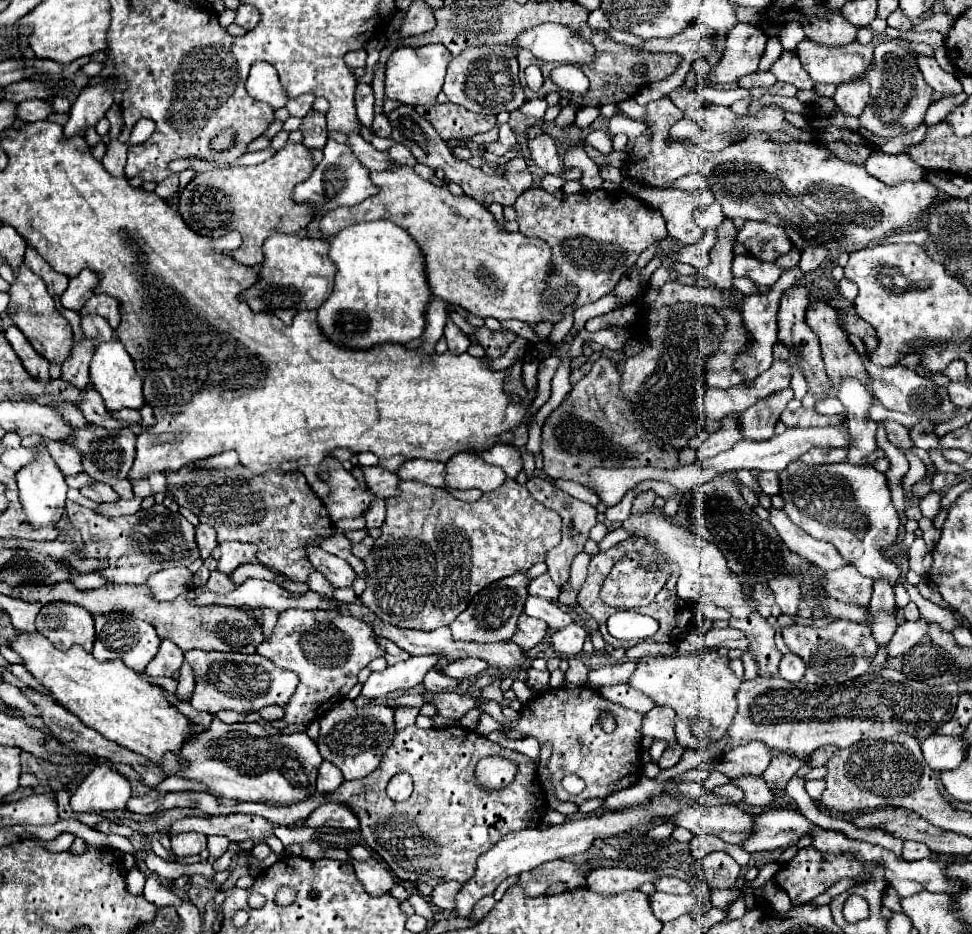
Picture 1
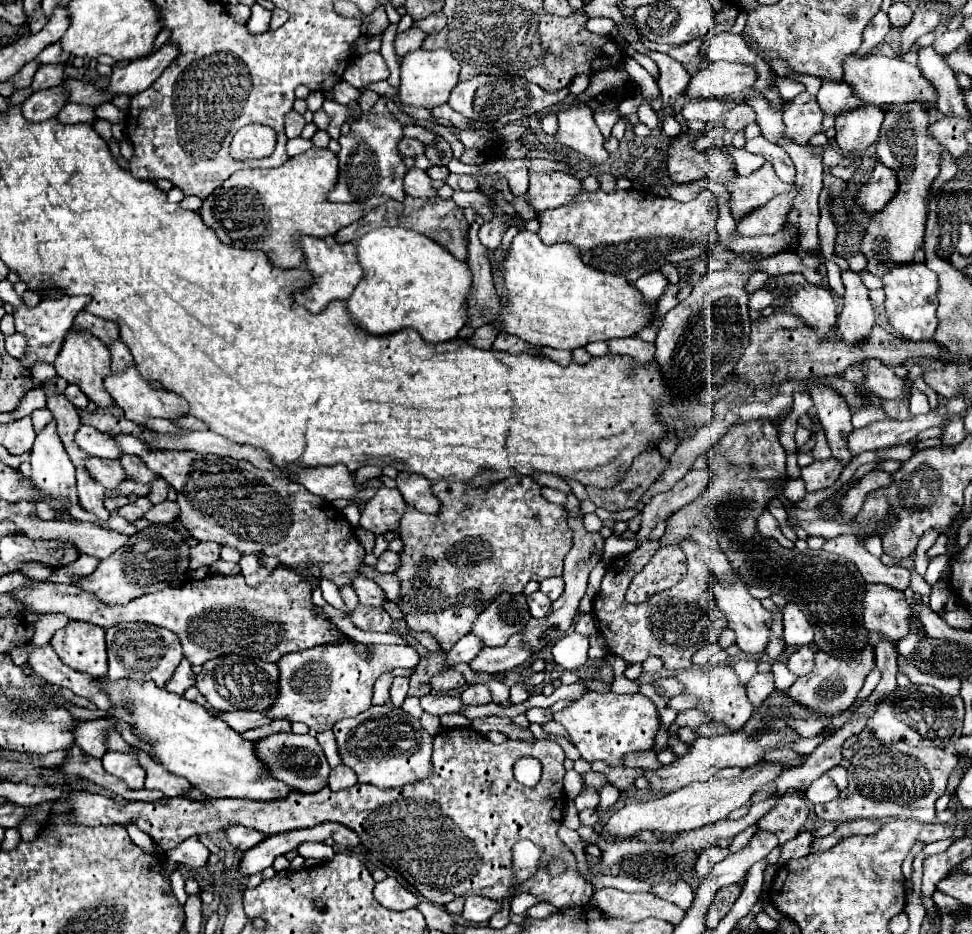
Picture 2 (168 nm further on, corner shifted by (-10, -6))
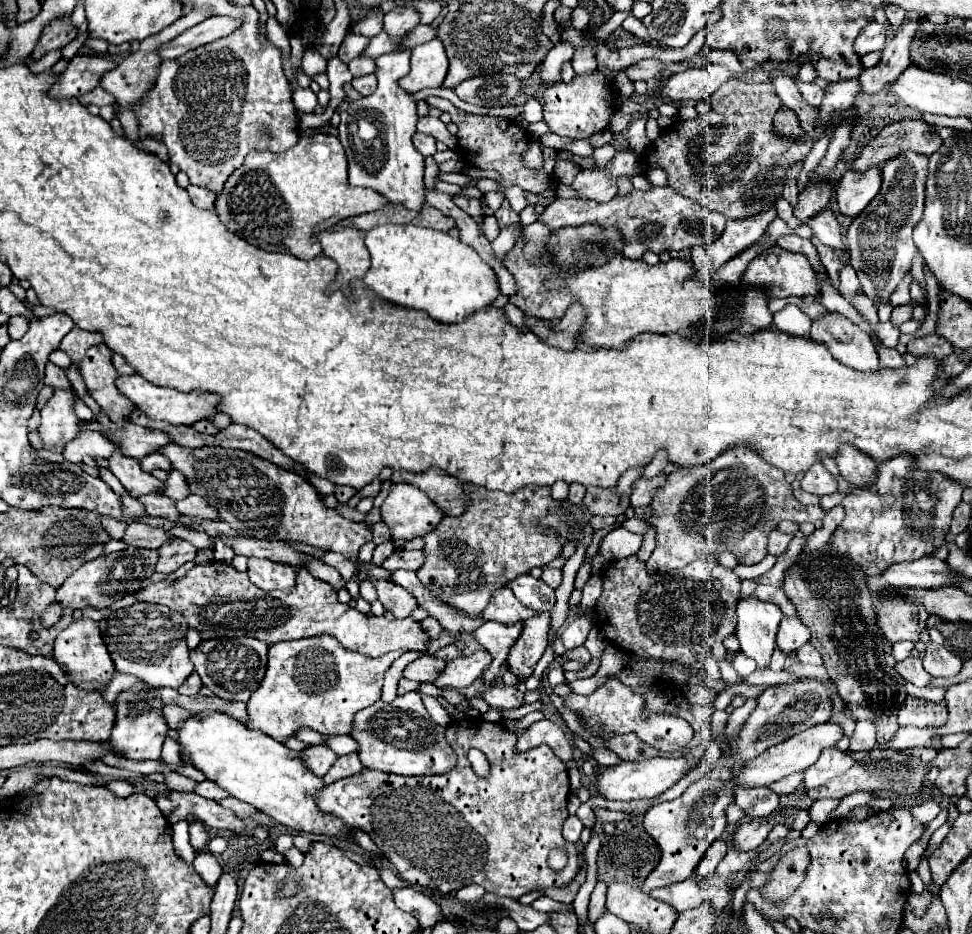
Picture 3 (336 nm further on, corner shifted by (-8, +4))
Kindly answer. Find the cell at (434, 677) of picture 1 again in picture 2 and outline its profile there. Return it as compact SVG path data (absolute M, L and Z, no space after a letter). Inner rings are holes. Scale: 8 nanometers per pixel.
M471 684L463 690L461 700L463 700L463 704L479 704L481 706L481 704L491 702L491 692L483 684Z

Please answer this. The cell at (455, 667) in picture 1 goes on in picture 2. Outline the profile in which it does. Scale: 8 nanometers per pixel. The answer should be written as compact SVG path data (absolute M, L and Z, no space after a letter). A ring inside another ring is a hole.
M455 668L443 670L441 674L437 674L437 676L431 678L431 686L433 686L435 690L451 690L451 688L459 688L459 686L463 686L463 684L467 684L467 680L465 680L463 674L457 672Z

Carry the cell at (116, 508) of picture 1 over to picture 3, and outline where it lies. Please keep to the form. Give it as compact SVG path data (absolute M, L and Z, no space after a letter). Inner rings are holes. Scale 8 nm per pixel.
M191 494L185 500L177 502L177 510L185 516L197 516L197 518L209 518L209 520L217 520L217 510L213 510L213 506L209 506L209 502L205 502L205 498Z

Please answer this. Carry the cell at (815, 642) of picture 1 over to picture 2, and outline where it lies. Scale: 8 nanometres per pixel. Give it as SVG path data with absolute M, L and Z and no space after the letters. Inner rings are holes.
M867 644L867 648L863 648L863 652L849 652L847 656L835 656L829 652L821 652L819 648L815 648L815 666L809 674L805 674L803 678L799 678L789 690L787 696L793 698L795 702L811 708L815 712L815 718L811 716L809 720L797 720L797 718L789 718L789 726L799 734L799 736L817 736L819 732L823 732L827 728L827 718L833 714L839 714L843 710L847 710L849 704L853 704L853 700L857 698L857 694L863 688L863 682L867 678L867 674L871 672L871 668L875 666L875 648L873 644Z

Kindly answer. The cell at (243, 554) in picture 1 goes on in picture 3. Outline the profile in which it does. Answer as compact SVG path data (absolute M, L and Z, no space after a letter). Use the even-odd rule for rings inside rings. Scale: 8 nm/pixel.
M249 558L247 570L251 582L265 592L271 590L291 590L295 586L295 568L289 564L277 564L273 560Z

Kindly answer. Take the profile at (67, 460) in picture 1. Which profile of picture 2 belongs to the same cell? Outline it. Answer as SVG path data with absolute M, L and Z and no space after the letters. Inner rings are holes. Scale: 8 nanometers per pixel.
M89 456L85 458L85 468L91 474L91 478L103 488L117 488L117 484L125 480L119 460L99 460L95 456Z

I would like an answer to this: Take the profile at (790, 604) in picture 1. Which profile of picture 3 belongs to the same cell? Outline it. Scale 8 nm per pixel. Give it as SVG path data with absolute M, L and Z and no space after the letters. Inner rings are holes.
M799 616L785 618L777 632L777 648L787 656L809 642L809 630Z

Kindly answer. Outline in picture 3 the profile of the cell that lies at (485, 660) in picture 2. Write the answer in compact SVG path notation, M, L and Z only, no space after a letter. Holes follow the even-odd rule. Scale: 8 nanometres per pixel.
M479 650L479 652L471 654L471 656L449 660L445 670L441 672L441 676L437 680L433 680L433 684L437 688L463 688L463 686L471 686L483 674L483 670L489 664L491 664L491 656L485 650Z

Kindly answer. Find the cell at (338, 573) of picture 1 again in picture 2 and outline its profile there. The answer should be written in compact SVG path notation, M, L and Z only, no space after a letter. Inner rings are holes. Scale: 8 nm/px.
M355 574L353 580L351 580L351 586L353 586L353 590L357 592L359 604L383 606L383 602L385 602L385 594L383 594L383 590L381 590L373 580L367 580L365 576Z

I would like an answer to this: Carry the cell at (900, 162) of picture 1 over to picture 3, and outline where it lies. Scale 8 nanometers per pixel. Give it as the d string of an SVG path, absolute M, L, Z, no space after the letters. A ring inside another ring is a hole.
M879 168L867 170L865 174L847 170L841 176L841 180L837 184L837 192L835 192L839 212L847 218L855 218L875 198L879 188L881 188L881 170Z

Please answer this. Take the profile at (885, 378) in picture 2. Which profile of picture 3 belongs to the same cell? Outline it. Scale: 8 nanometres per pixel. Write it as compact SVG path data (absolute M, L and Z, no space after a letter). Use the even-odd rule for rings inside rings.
M837 312L823 314L811 324L809 338L825 342L833 358L855 370L879 370L881 362L867 332Z

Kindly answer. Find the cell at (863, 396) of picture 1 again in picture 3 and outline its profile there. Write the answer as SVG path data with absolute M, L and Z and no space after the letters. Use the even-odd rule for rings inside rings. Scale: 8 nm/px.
M831 208L827 210L821 210L819 214L815 214L813 218L809 218L807 226L813 230L813 234L827 246L833 246L833 248L843 248L843 242L841 242L841 228L839 228L839 222L837 222L837 216Z

